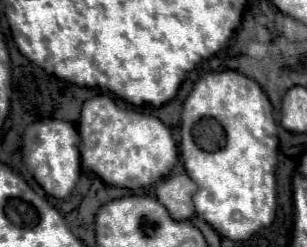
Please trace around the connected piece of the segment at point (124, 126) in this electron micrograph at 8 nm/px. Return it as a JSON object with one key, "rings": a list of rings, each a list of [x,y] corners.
{"rings":[[[96,95],[84,101],[78,131],[82,139],[82,167],[94,171],[108,185],[126,189],[148,187],[166,177],[178,159],[170,129],[158,117],[134,109],[120,109],[108,95]]]}

